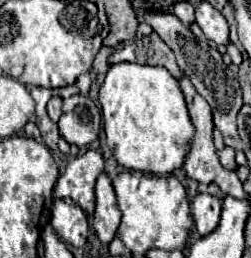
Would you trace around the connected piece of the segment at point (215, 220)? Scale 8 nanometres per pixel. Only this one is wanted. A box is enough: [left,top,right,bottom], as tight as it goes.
[191,193,221,235]

